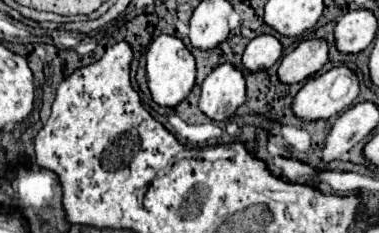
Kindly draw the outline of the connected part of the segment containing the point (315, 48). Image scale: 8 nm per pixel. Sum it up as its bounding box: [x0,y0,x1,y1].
[277,39,327,85]

